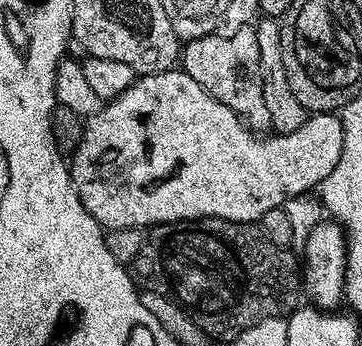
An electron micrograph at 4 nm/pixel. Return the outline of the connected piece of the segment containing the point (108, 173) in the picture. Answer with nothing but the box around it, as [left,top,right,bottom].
[71,68,343,230]

